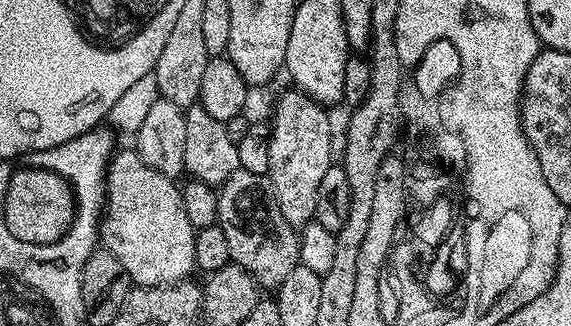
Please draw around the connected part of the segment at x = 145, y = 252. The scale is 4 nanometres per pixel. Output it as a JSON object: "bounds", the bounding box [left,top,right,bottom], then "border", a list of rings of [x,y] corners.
{"bounds":[100,148,196,287],"border":[[[119,148],[106,170],[100,241],[105,249],[114,253],[131,282],[138,287],[157,287],[187,280],[196,269],[195,232],[184,211],[182,190],[175,178],[148,167],[137,148]]]}

